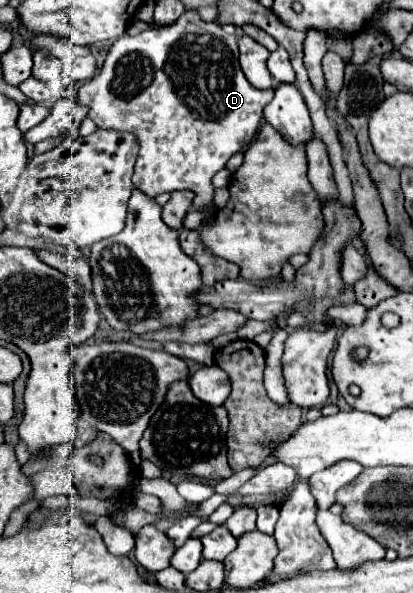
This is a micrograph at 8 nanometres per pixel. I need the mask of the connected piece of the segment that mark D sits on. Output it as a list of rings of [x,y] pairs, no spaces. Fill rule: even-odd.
[[[190,16],[188,20],[176,20],[172,26],[166,28],[166,32],[160,32],[160,30],[146,30],[138,36],[128,36],[124,34],[122,38],[116,40],[116,44],[112,44],[108,56],[106,56],[106,62],[100,70],[100,74],[96,74],[92,80],[88,80],[86,84],[80,86],[80,92],[78,92],[78,100],[80,104],[86,104],[90,106],[90,112],[88,112],[88,118],[94,120],[94,124],[102,130],[130,130],[130,134],[134,134],[138,138],[138,144],[140,144],[140,154],[138,154],[138,160],[136,160],[136,168],[134,168],[134,176],[132,176],[132,182],[138,190],[142,190],[144,194],[156,198],[162,193],[172,193],[176,190],[190,190],[194,192],[194,200],[192,200],[192,208],[194,210],[202,210],[206,212],[204,220],[212,220],[214,218],[214,188],[212,188],[212,176],[216,172],[220,172],[228,158],[240,150],[244,150],[252,136],[256,134],[258,130],[258,124],[260,124],[260,118],[262,118],[262,108],[272,100],[274,96],[274,90],[268,88],[268,90],[256,90],[248,80],[246,76],[242,74],[240,70],[240,64],[238,64],[238,46],[236,46],[236,36],[230,36],[230,34],[224,34],[224,30],[216,24],[216,22],[202,22],[198,16]]]

